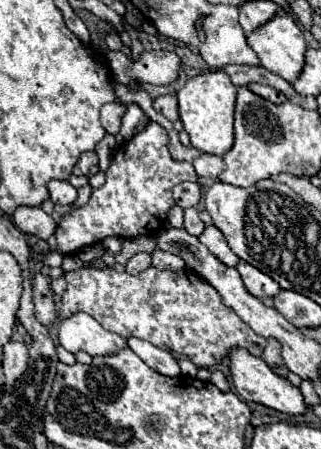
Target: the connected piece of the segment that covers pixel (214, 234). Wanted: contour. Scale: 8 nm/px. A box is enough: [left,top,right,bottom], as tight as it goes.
[199,226,239,266]

